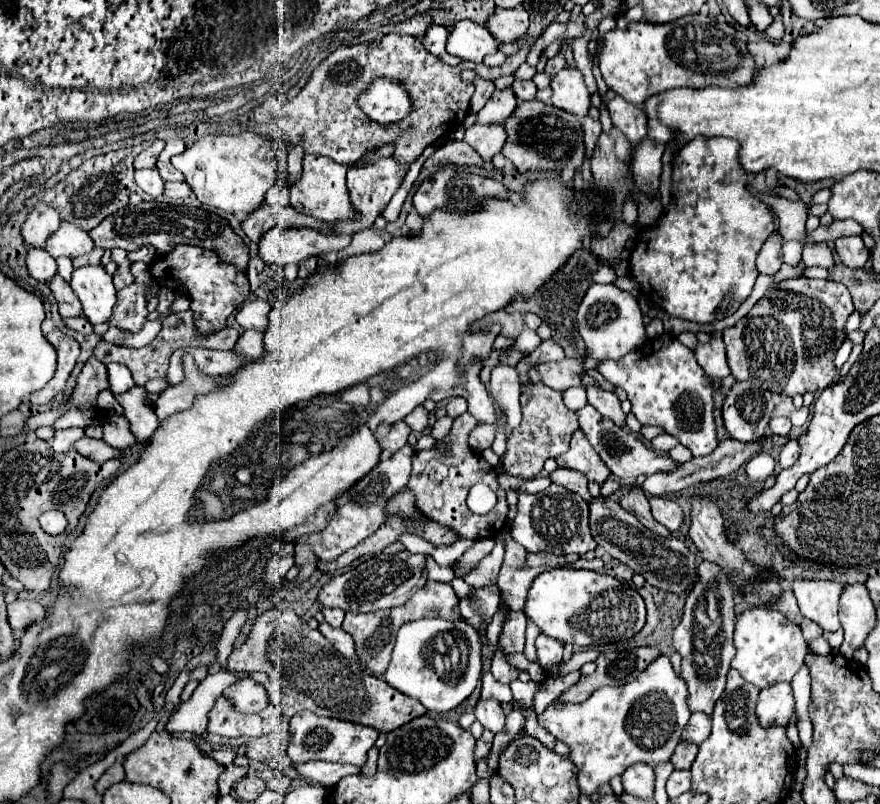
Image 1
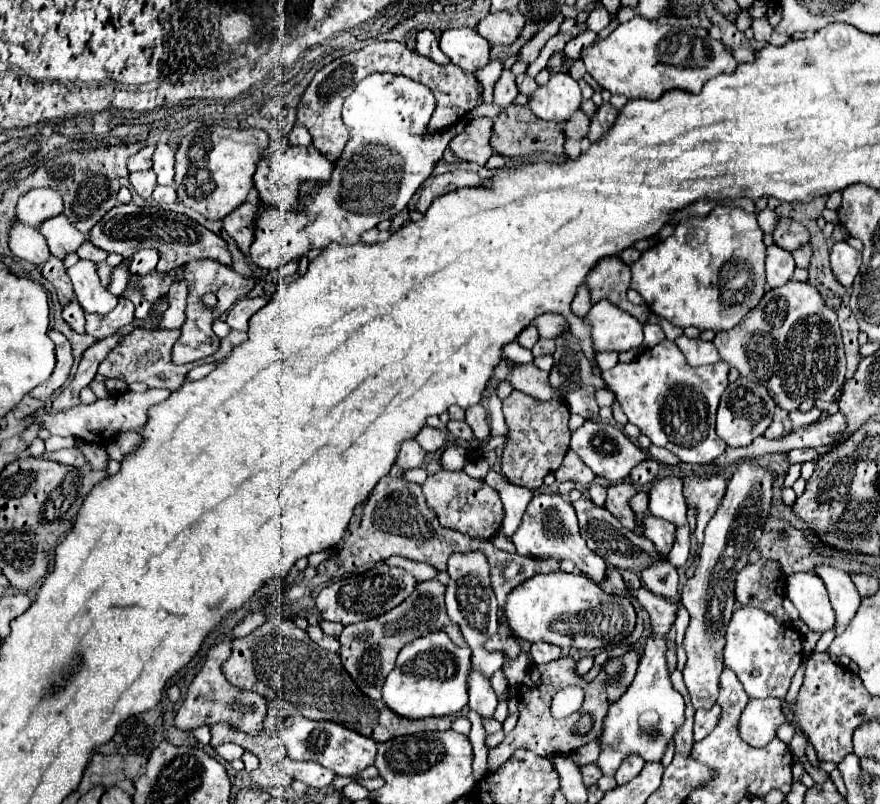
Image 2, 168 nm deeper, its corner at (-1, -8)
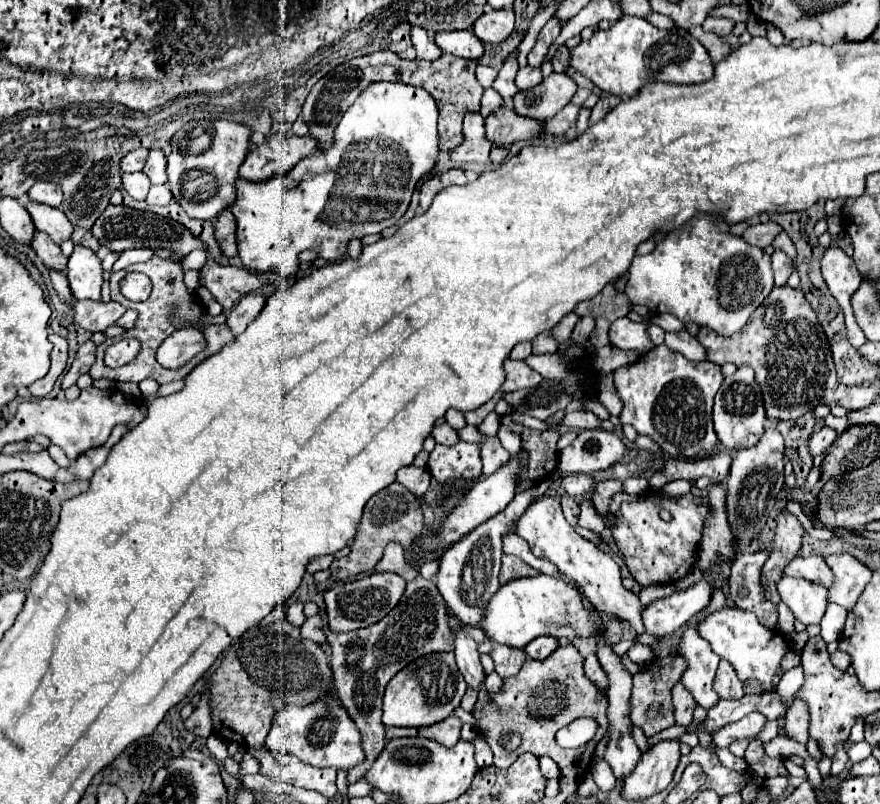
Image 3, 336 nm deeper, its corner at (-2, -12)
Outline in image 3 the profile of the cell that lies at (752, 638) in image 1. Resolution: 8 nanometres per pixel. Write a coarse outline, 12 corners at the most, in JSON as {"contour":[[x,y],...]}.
{"contour":[[723,608],[697,626],[741,682],[763,692],[789,652],[753,612]]}

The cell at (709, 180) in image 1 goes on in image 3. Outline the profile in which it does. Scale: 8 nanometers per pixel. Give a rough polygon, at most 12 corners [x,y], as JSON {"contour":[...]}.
{"contour":[[695,214],[625,294],[731,336],[773,288],[769,254]]}

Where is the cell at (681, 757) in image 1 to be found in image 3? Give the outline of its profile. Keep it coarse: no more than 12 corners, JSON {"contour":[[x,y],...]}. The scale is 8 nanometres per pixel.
{"contour":[[677,682],[673,686],[675,724],[691,726],[695,698]]}

